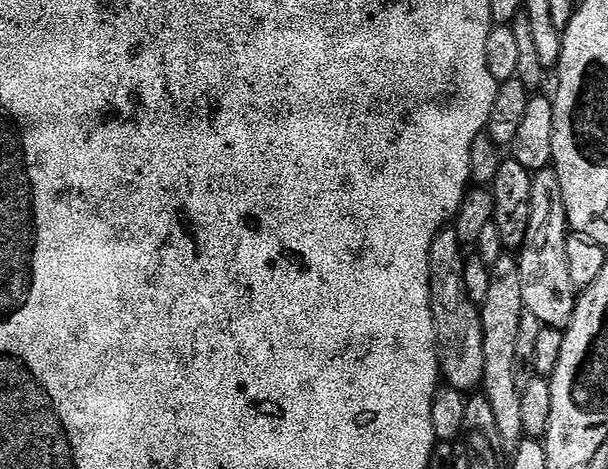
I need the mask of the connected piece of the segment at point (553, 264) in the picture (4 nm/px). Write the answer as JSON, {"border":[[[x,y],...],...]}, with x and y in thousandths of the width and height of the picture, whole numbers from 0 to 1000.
{"border":[[[905,356],[877,371],[873,390],[873,467],[867,510],[860,510],[850,559],[854,597],[860,603],[863,665],[880,672],[898,701],[934,701],[946,672],[952,620],[939,603],[939,576],[933,569],[933,510],[939,503],[936,469],[929,456],[926,416],[919,399],[916,362]]]}

